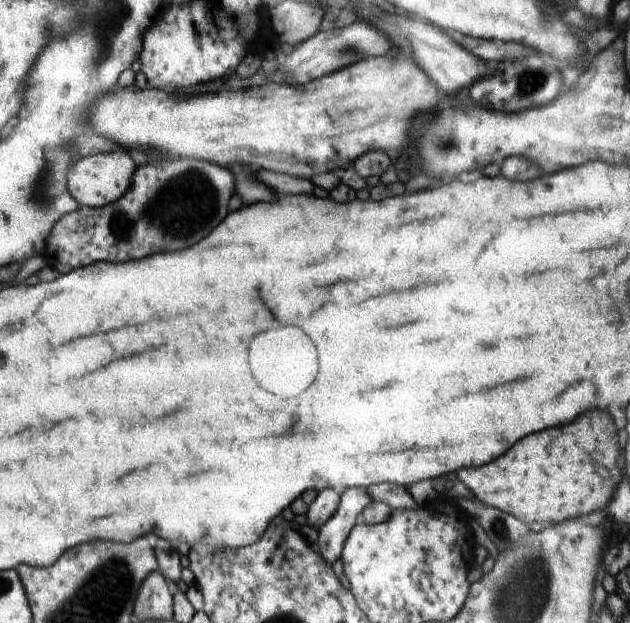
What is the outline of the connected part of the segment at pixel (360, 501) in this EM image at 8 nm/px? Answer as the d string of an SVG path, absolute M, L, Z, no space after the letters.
M350 487L341 493L341 499L330 520L315 533L313 543L325 563L333 564L341 557L341 552L351 528L359 523L360 514L373 499L364 487Z

